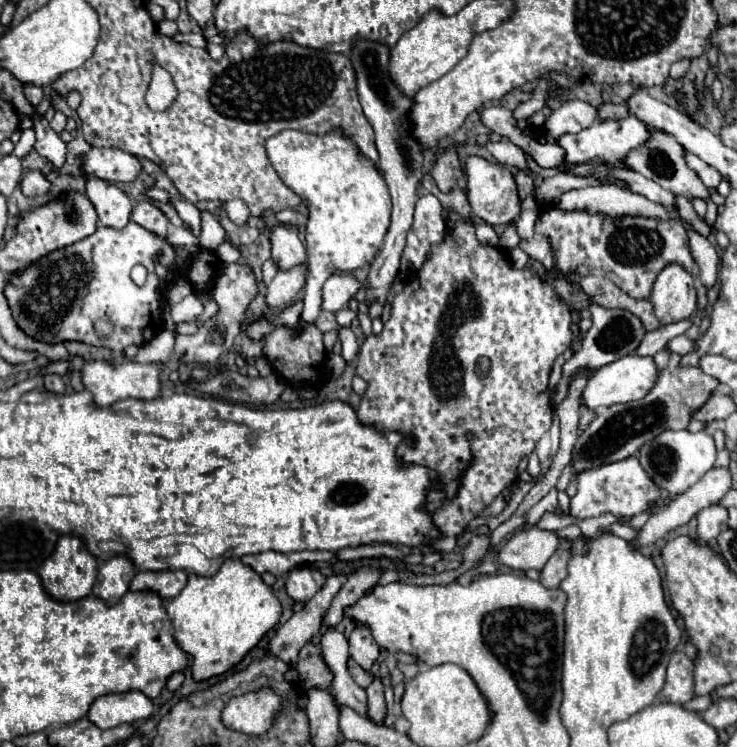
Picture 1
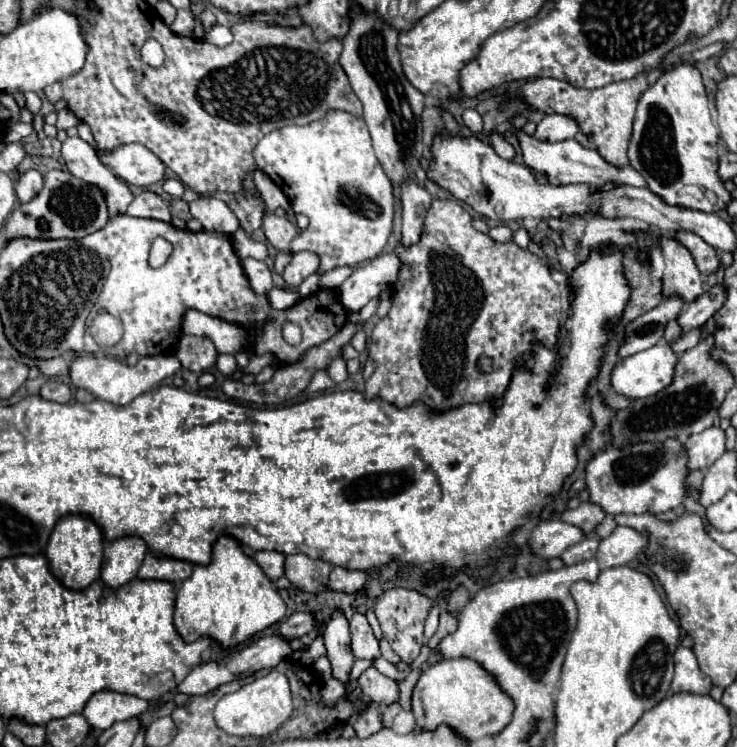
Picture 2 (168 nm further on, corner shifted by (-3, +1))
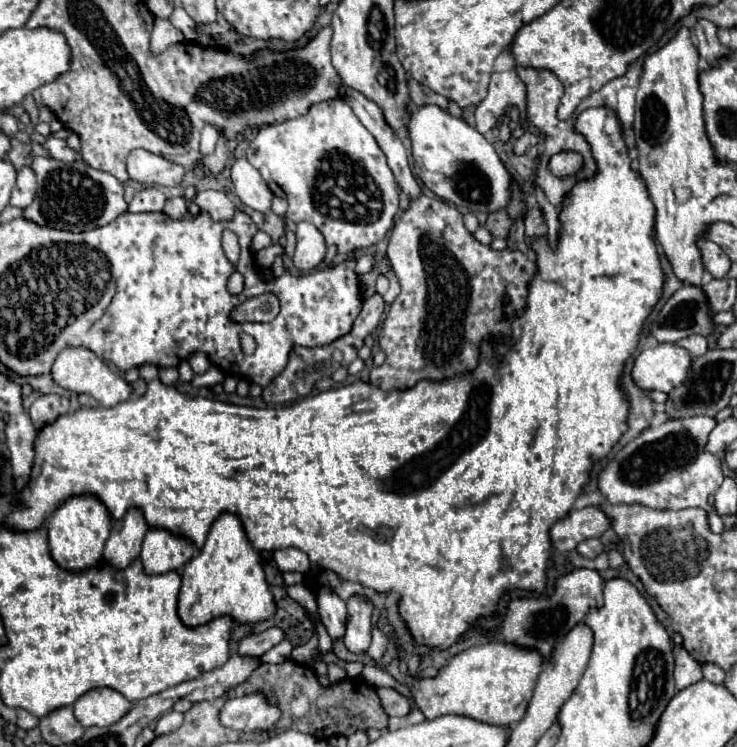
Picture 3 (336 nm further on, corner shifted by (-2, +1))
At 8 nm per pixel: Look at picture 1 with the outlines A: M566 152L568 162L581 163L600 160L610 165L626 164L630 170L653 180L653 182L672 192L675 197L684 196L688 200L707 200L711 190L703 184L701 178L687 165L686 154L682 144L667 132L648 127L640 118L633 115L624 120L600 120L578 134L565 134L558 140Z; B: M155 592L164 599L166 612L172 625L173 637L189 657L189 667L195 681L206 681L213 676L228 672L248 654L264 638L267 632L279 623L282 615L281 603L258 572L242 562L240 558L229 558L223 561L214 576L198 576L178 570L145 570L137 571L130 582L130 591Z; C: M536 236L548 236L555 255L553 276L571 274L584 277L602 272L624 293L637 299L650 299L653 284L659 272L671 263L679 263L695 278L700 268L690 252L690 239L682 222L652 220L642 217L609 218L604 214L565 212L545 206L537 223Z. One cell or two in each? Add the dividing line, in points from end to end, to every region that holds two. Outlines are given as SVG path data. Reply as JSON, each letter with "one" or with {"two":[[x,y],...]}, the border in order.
{"A":{"two":[[648,127],[648,138],[634,147],[623,158],[622,162]]},"B":{"two":[[188,574],[184,586],[172,598],[166,600]]},"C":"one"}

